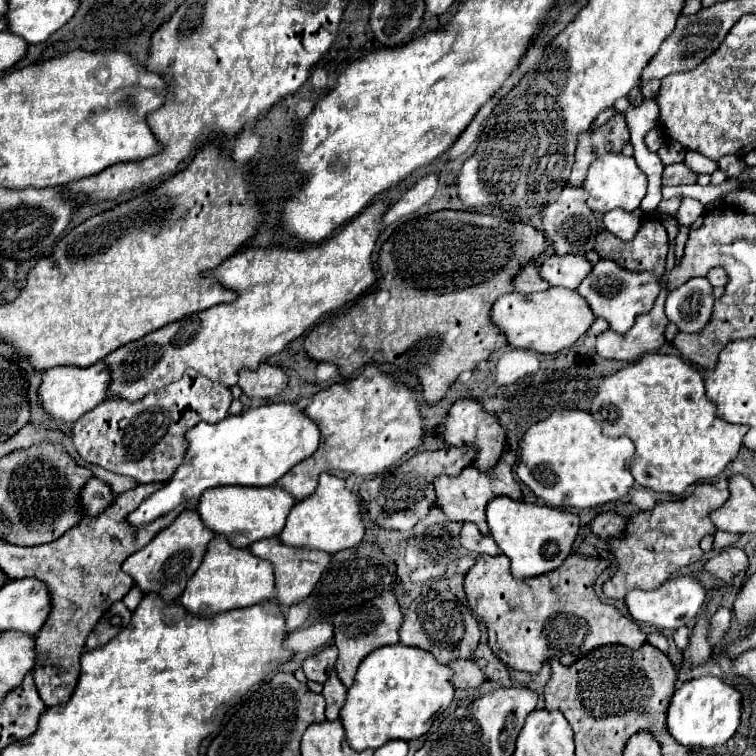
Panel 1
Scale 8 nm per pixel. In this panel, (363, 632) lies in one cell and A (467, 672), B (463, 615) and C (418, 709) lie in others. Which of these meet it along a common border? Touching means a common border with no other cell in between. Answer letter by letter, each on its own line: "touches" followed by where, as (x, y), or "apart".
A: apart
B: touches (399, 626)
C: touches (364, 657)

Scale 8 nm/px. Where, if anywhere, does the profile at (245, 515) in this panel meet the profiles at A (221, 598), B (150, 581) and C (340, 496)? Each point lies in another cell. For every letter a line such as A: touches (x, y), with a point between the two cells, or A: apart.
A: touches (230, 543)
B: touches (203, 523)
C: touches (286, 519)

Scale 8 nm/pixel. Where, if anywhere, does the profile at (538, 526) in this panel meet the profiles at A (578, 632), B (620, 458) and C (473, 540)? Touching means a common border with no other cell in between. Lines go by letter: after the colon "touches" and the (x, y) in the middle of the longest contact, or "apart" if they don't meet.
A: touches (533, 576)
B: touches (556, 506)
C: touches (495, 542)

